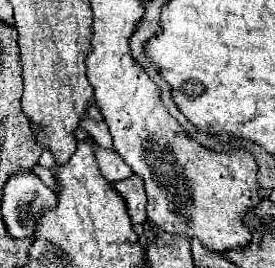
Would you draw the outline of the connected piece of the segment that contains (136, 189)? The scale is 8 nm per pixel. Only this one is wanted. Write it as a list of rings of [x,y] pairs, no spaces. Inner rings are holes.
[[[132,174],[130,178],[126,180],[120,180],[120,182],[114,182],[112,188],[122,196],[122,200],[126,202],[126,208],[128,208],[128,214],[132,218],[132,224],[142,224],[148,216],[146,216],[146,204],[148,204],[148,198],[146,198],[146,192],[144,192],[144,186],[142,186],[142,180]]]

